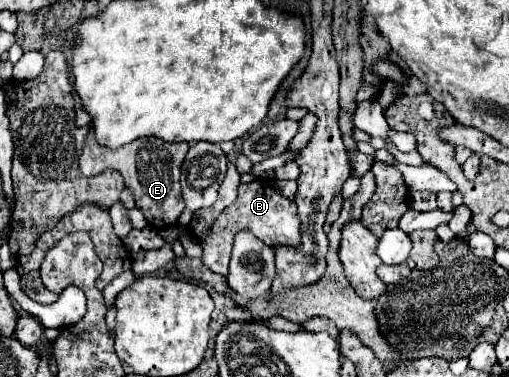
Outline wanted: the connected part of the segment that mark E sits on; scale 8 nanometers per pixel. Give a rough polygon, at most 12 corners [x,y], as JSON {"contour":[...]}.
{"contour":[[94,130],[80,172],[118,170],[148,224],[162,230],[184,210],[186,142],[138,138],[112,150]]}

